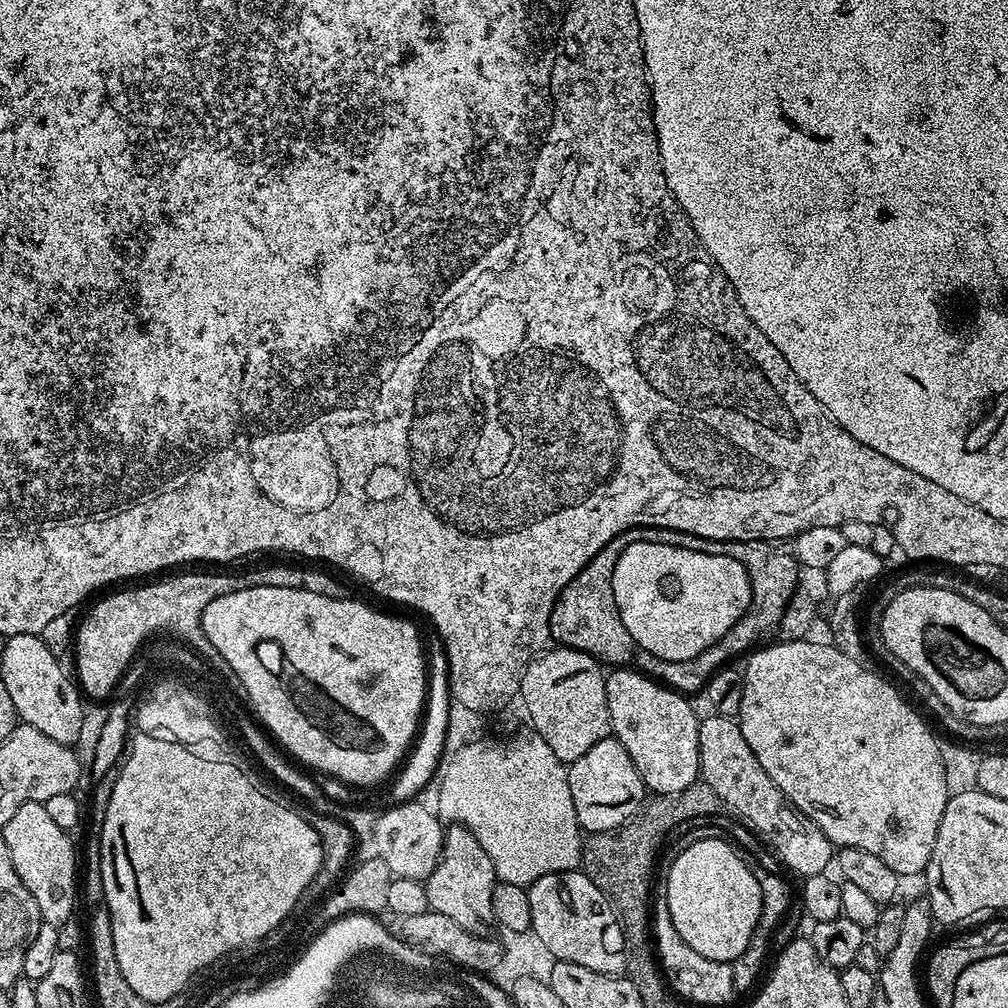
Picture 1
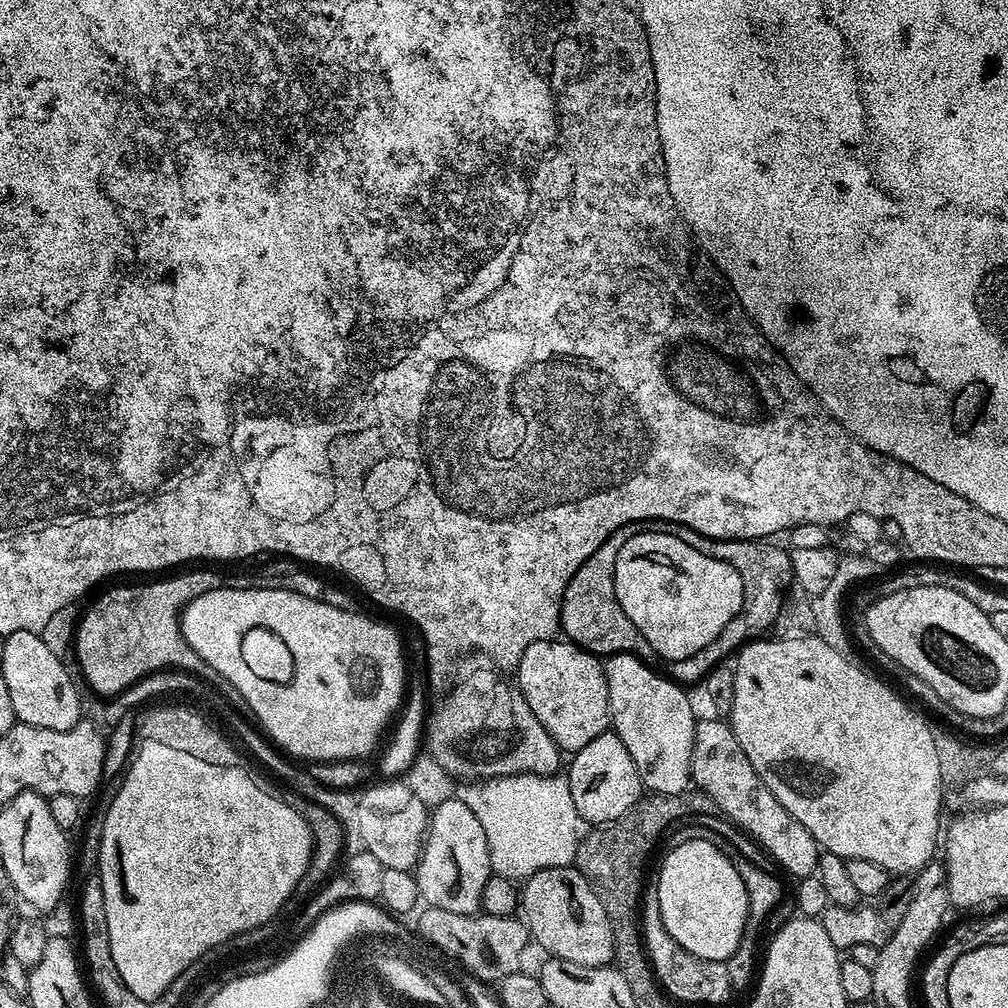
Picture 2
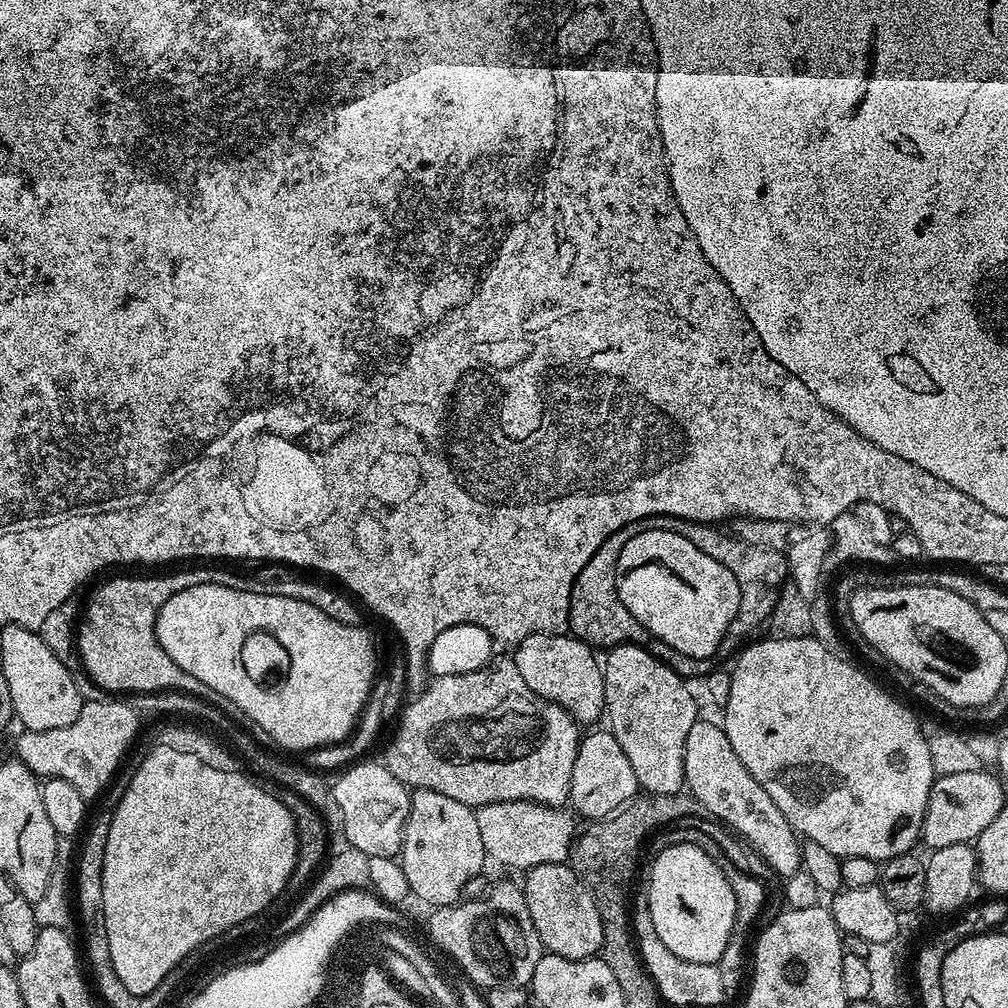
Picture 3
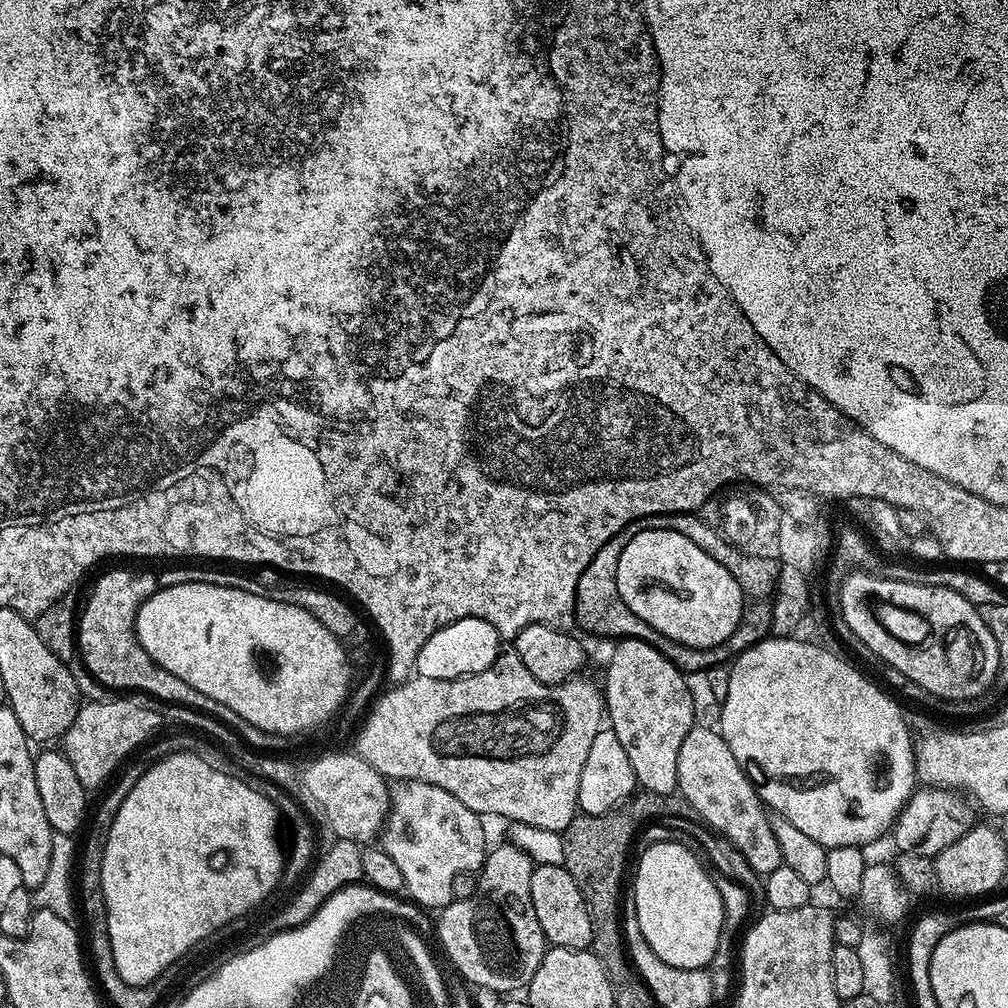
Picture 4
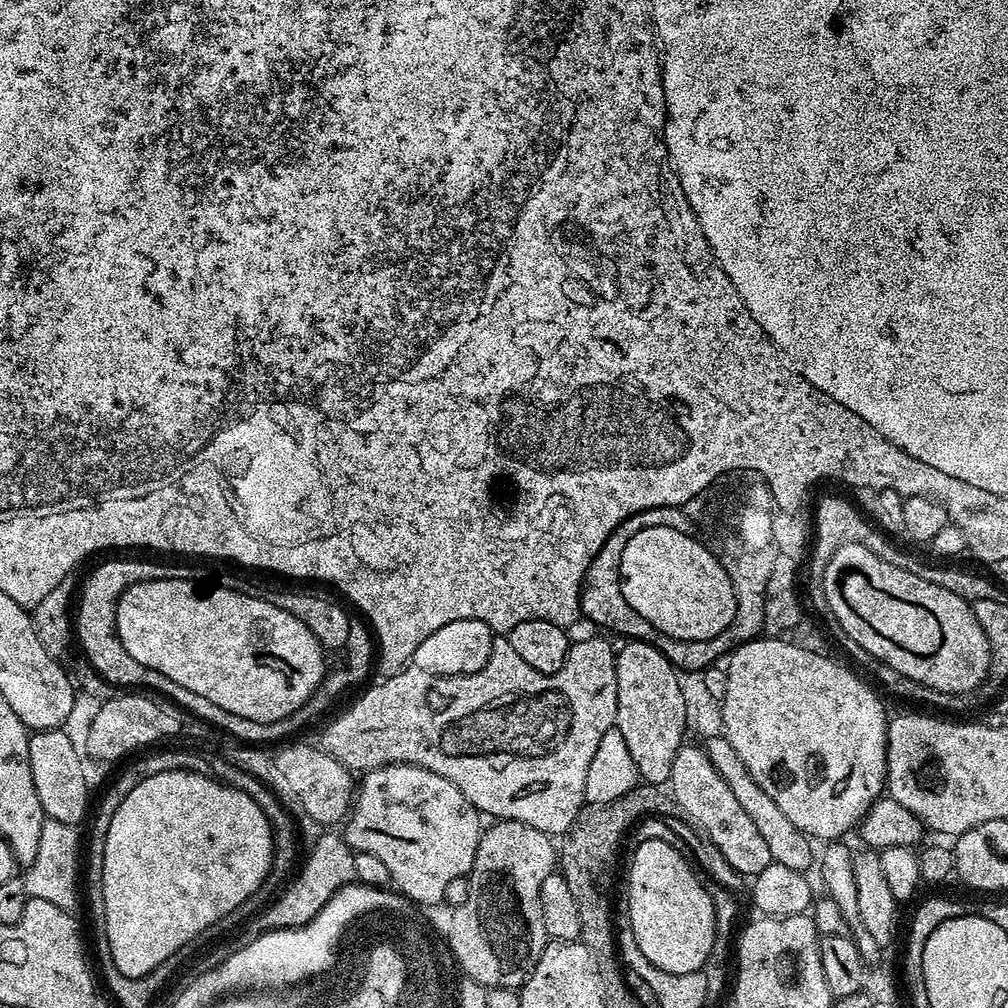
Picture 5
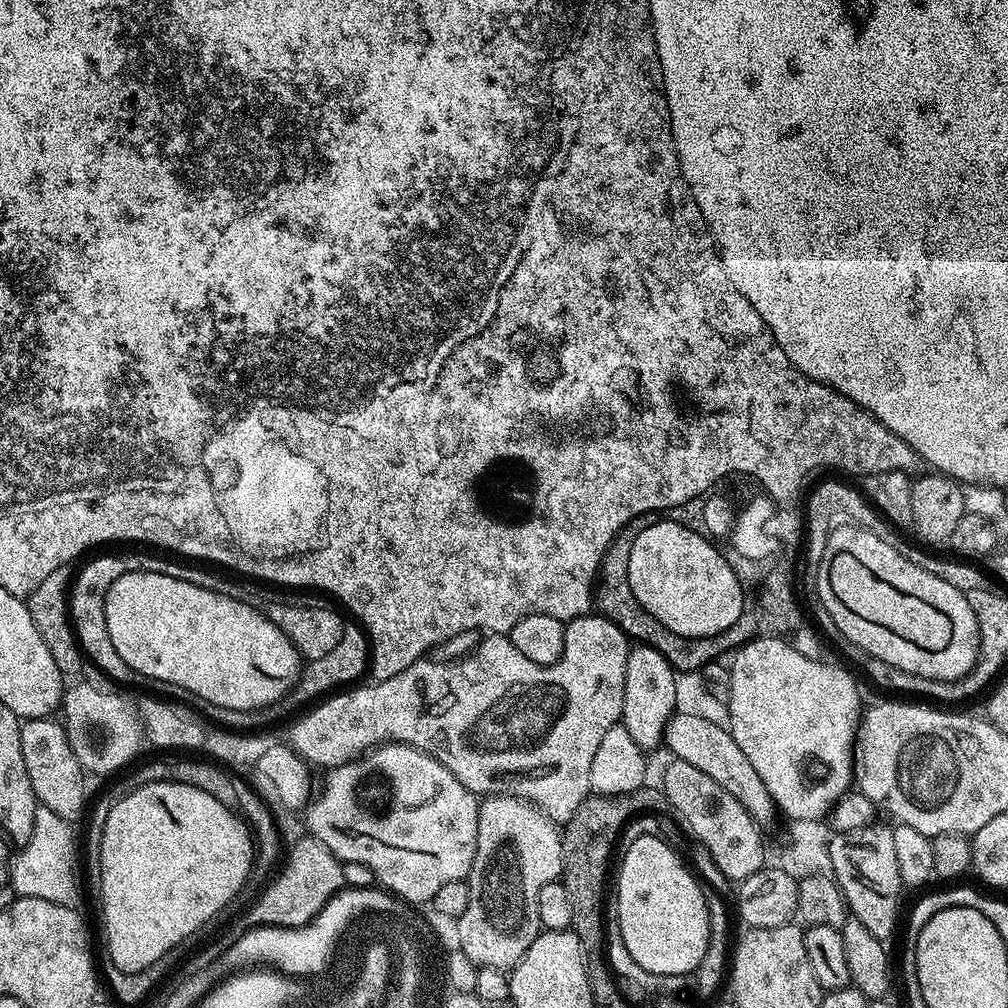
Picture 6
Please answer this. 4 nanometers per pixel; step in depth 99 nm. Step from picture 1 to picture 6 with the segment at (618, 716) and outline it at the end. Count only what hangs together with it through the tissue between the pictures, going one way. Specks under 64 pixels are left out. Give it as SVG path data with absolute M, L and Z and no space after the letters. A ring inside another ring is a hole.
M636 646L628 653L626 686L620 719L634 742L645 750L660 748L668 720L676 711L676 672L654 648Z

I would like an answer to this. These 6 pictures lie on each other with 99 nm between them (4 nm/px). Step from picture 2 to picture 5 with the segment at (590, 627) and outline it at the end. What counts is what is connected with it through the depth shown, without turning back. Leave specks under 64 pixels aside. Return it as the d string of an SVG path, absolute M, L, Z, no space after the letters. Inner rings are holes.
M595 557L591 560L583 578L583 586L580 590L580 611L586 620L588 618L602 628L601 631L608 630L626 636L624 638L628 640L642 640L647 644L654 644L677 671L698 671L698 640L674 639L672 636L662 634L630 606L625 595L622 594L622 588L600 588L600 560Z

